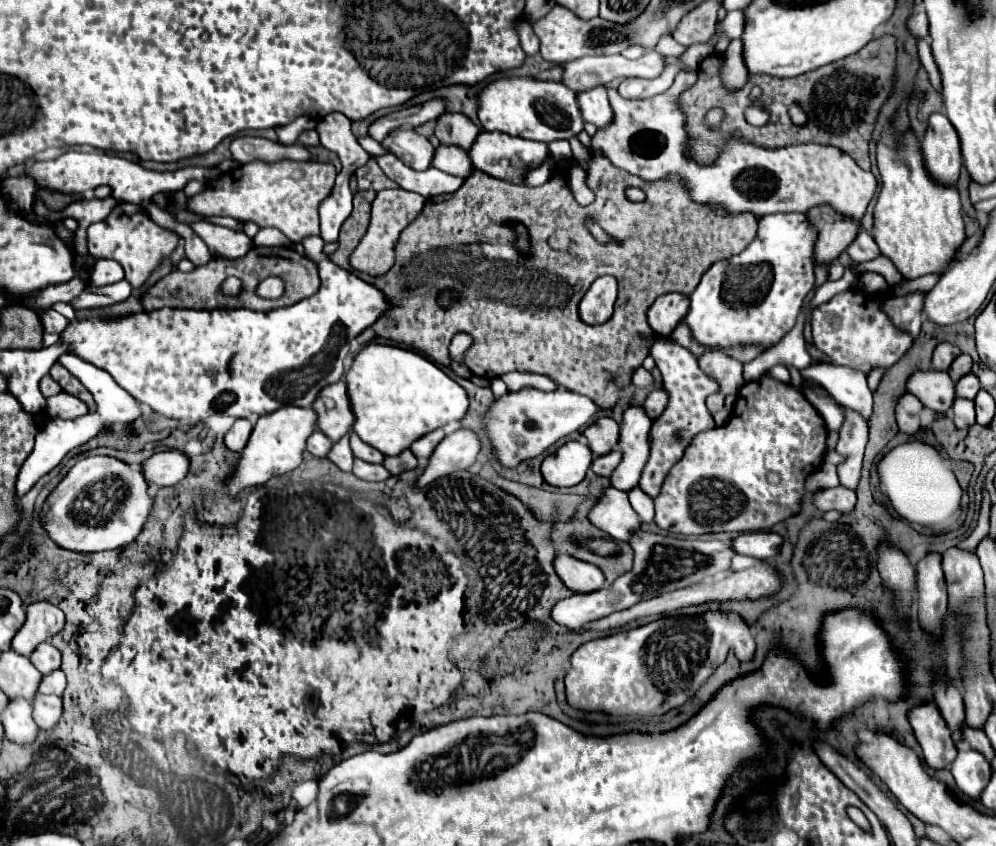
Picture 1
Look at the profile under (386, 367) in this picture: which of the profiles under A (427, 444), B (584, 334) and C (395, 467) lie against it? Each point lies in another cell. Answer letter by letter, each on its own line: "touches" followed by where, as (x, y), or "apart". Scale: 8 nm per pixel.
A: touches (425, 434)
B: touches (418, 352)
C: touches (398, 453)

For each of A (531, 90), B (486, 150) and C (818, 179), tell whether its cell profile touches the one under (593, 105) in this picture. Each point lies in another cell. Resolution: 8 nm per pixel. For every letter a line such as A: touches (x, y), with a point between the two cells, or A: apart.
A: touches (579, 108)
B: apart
C: touches (611, 109)

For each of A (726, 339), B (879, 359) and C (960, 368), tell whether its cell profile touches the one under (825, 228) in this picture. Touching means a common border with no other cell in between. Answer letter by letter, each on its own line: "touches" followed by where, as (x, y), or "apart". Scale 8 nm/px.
A: touches (817, 237)
B: apart
C: apart

